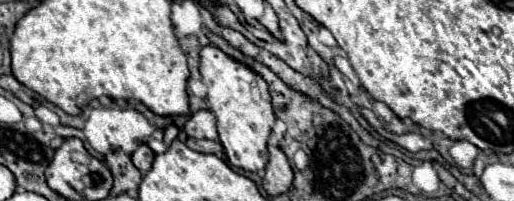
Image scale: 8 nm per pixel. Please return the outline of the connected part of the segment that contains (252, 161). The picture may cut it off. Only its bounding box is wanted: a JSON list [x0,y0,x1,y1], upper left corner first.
[200,44,276,172]

